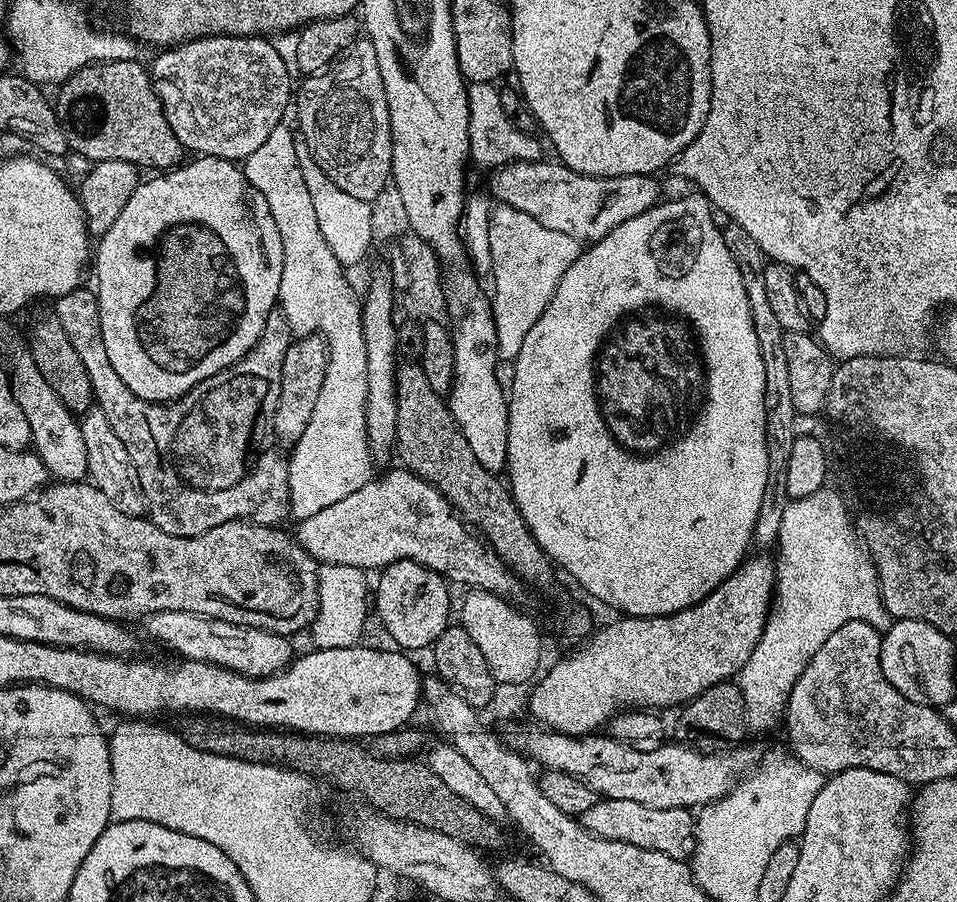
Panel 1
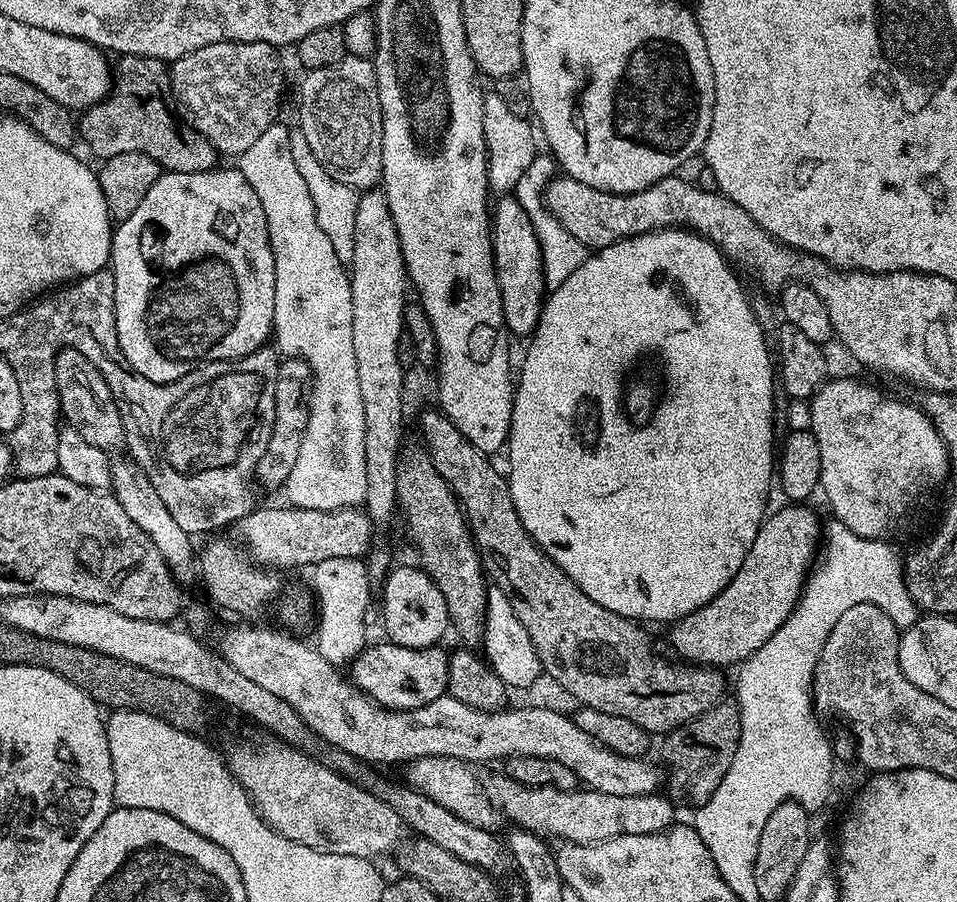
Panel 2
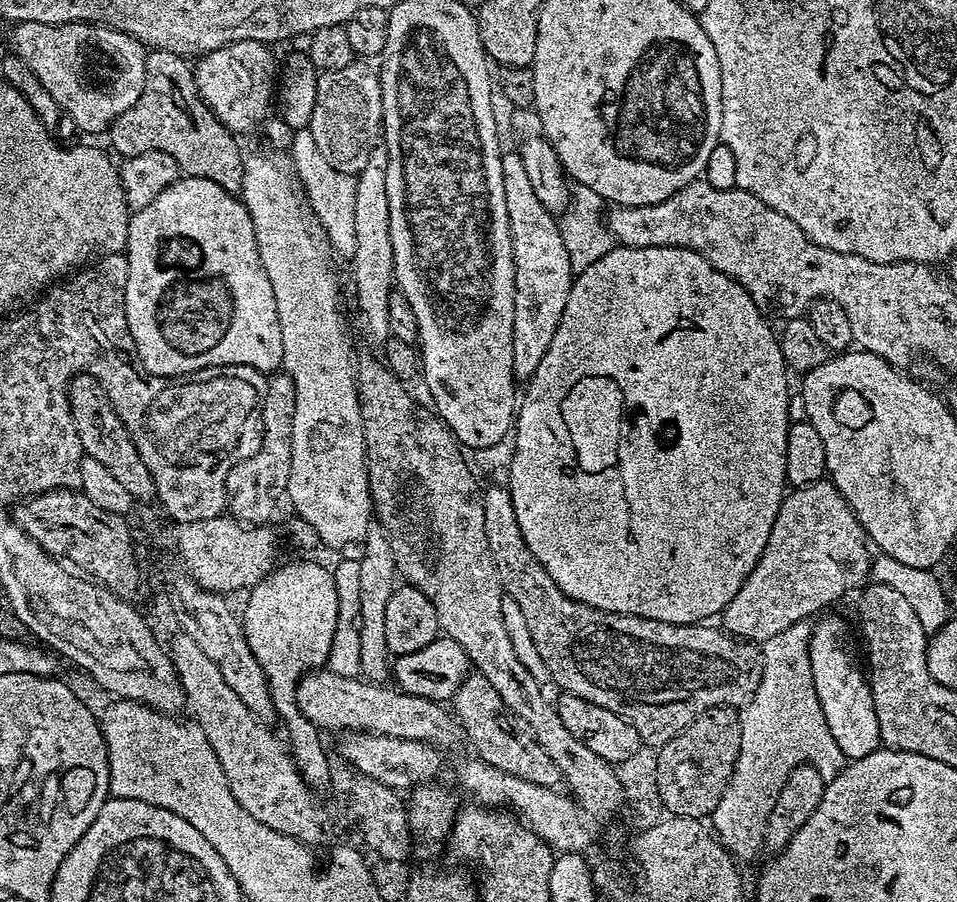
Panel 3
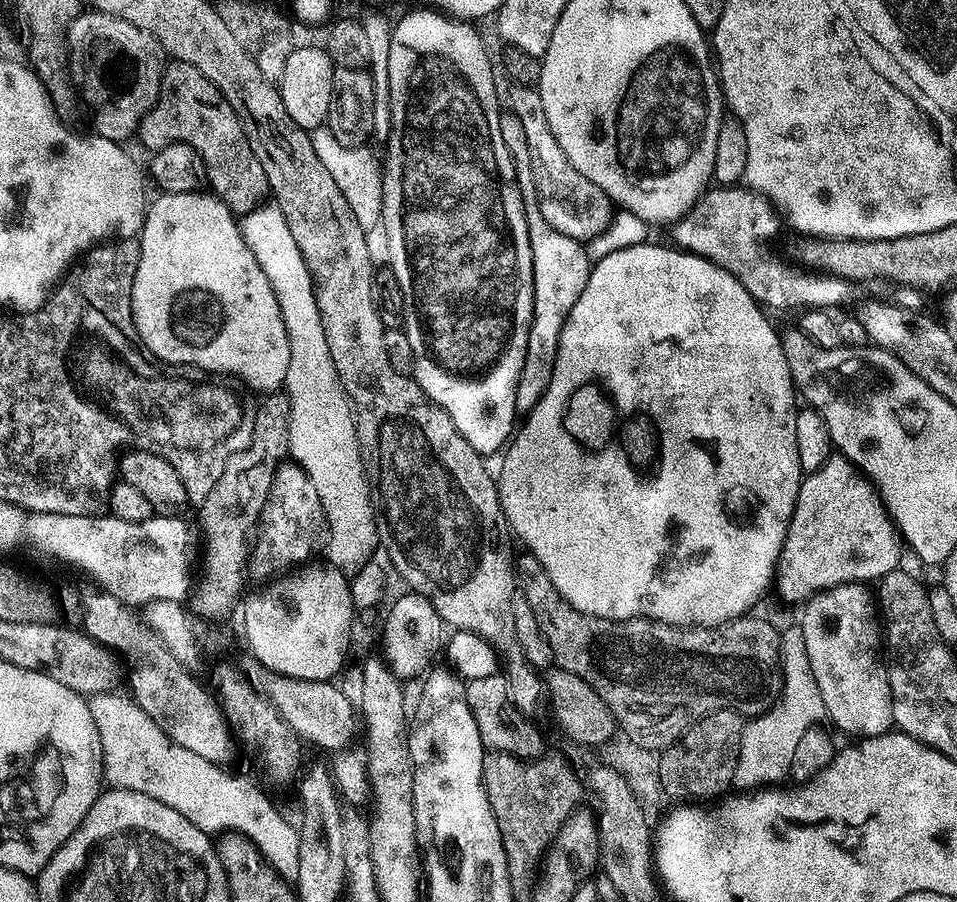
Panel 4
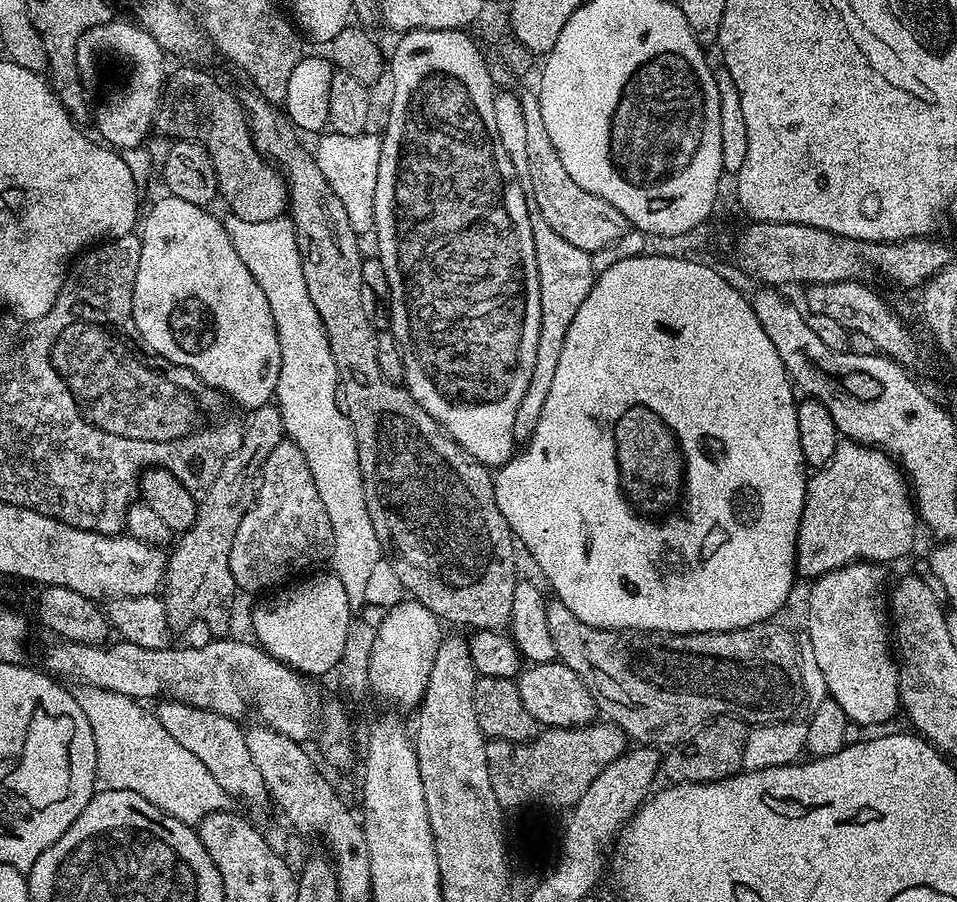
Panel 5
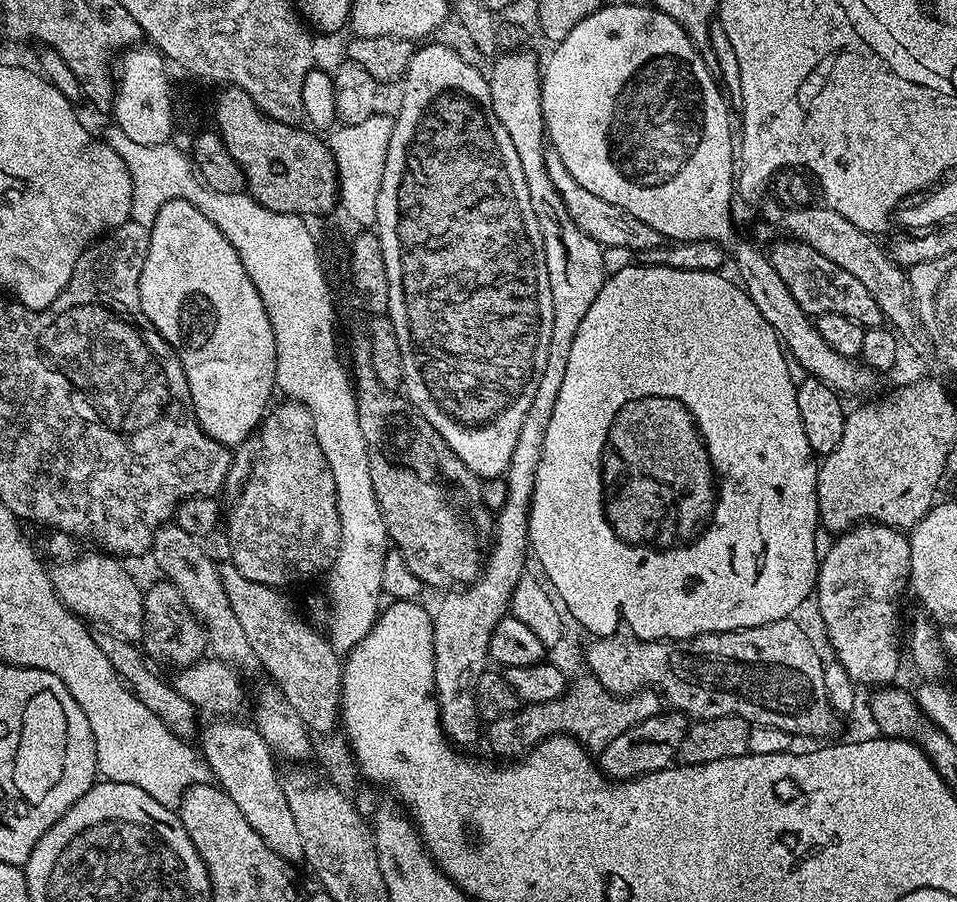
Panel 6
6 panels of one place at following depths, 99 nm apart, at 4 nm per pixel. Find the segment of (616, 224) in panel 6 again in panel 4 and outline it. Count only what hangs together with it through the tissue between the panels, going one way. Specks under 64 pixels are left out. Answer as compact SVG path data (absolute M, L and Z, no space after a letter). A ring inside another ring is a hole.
M511 85L509 89L508 98L512 102L510 110L522 124L526 150L529 151L534 194L537 195L542 218L558 233L581 242L590 241L604 233L614 215L613 205L604 192L570 166L554 134L550 133L539 91L529 85Z

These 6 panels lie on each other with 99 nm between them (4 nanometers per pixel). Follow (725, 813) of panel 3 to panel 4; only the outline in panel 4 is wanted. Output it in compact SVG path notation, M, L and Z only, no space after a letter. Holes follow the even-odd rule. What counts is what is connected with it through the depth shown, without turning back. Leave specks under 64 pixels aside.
M799 627L783 629L780 638L780 671L782 683L779 685L775 704L761 716L749 719L744 725L734 781L737 789L759 790L783 781L780 779L789 775L791 758L794 757L794 750L802 736L813 731L820 724L820 719L825 719L822 694L818 694L818 686L810 670L810 658L806 658L806 646L802 642Z

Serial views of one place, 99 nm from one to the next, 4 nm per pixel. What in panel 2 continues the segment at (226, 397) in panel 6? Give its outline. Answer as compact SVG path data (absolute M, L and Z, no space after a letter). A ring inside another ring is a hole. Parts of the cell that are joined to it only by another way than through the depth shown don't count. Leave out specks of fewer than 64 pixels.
M239 167L211 168L206 174L199 172L164 172L146 190L146 198L138 202L138 210L130 214L130 218L119 221L112 234L112 258L110 271L114 278L114 318L118 346L126 358L126 362L139 376L150 382L169 384L182 378L190 370L209 364L215 360L237 360L251 352L265 347L273 335L274 322L274 290L276 275L274 274L274 254L270 246L270 234L266 226L266 210L262 210L262 202L258 202L258 194L254 194L254 186L246 182Z

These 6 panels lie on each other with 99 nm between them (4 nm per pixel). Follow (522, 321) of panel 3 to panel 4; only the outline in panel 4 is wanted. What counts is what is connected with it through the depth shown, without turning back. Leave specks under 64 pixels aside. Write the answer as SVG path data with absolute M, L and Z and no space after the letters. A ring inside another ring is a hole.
M505 111L500 117L502 142L506 142L506 150L512 159L516 186L524 204L524 218L530 244L532 259L532 325L528 327L528 345L524 351L524 369L516 383L514 402L516 411L527 414L542 398L552 373L552 363L558 350L558 338L562 334L562 326L574 310L574 302L578 302L578 294L586 288L590 271L590 258L582 247L581 241L560 234L542 218L538 210L537 195L534 194L533 177L530 175L529 151L526 150L526 139L522 132L522 124L511 111Z

